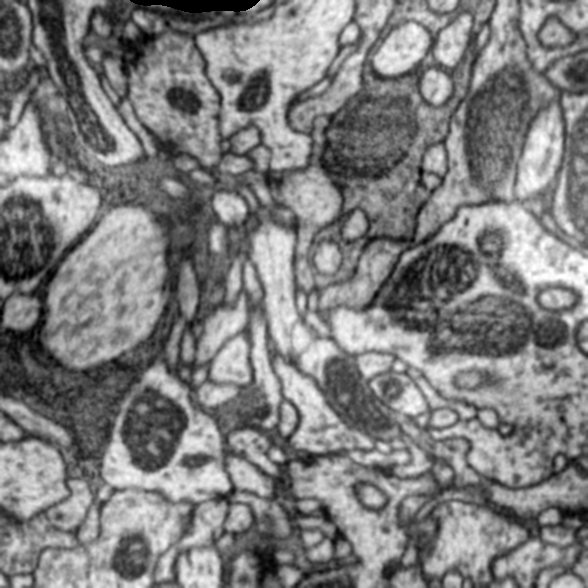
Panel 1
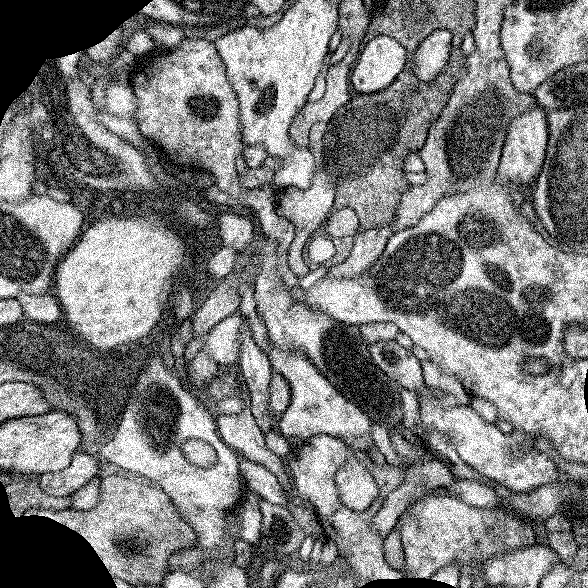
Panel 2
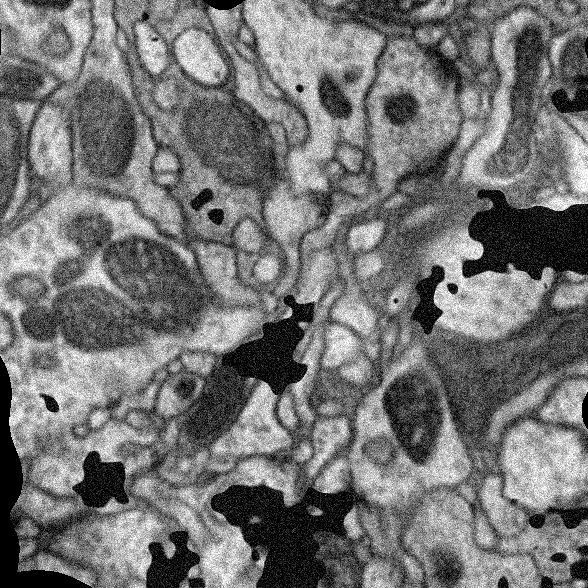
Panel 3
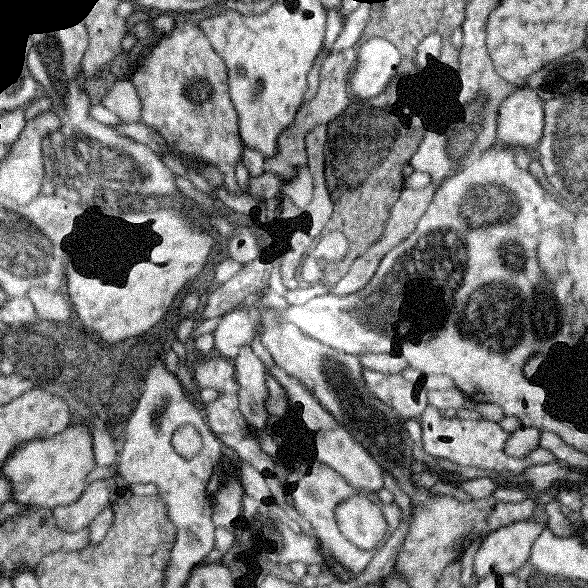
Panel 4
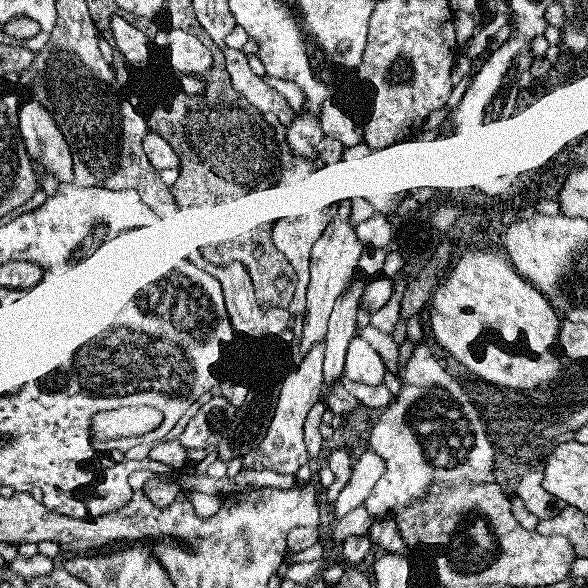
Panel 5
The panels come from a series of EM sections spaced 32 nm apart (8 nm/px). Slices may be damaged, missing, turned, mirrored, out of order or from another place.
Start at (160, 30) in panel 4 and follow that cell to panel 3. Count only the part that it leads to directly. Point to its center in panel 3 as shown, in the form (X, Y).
(431, 35)

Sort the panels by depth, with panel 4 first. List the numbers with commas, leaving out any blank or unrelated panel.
4, 2, 3, 1, 5

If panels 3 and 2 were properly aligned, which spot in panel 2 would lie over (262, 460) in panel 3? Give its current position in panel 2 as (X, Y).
(316, 442)

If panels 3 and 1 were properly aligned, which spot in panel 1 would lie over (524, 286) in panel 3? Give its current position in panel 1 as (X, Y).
(74, 298)

